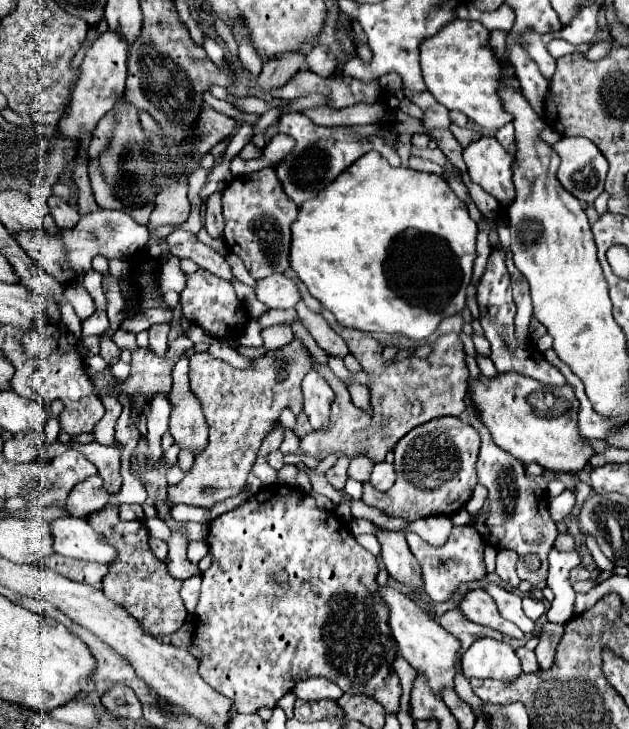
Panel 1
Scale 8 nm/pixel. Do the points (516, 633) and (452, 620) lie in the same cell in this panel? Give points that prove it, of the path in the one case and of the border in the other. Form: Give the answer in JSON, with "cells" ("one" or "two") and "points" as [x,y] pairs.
{"cells":"two","points":[[458,608],[473,623],[490,627],[501,633]]}

